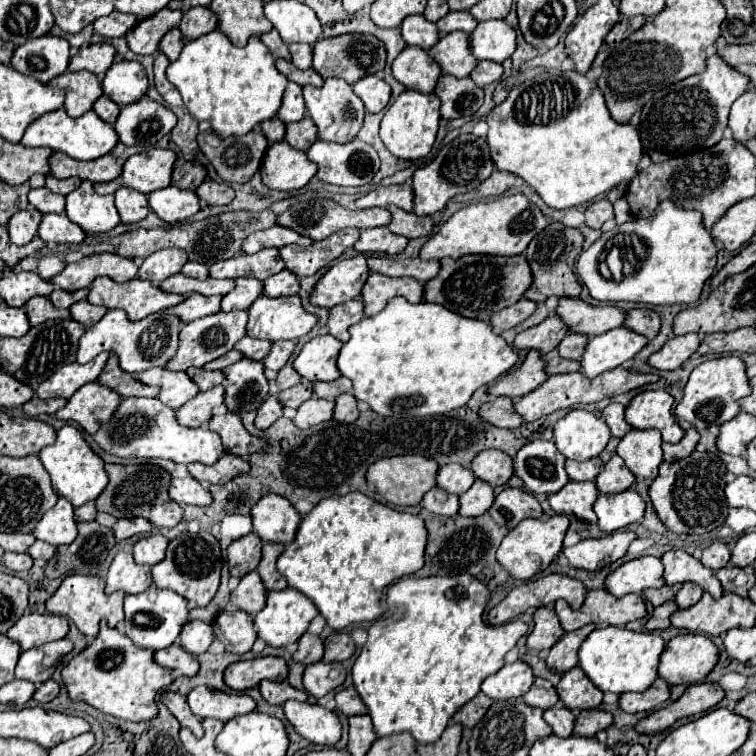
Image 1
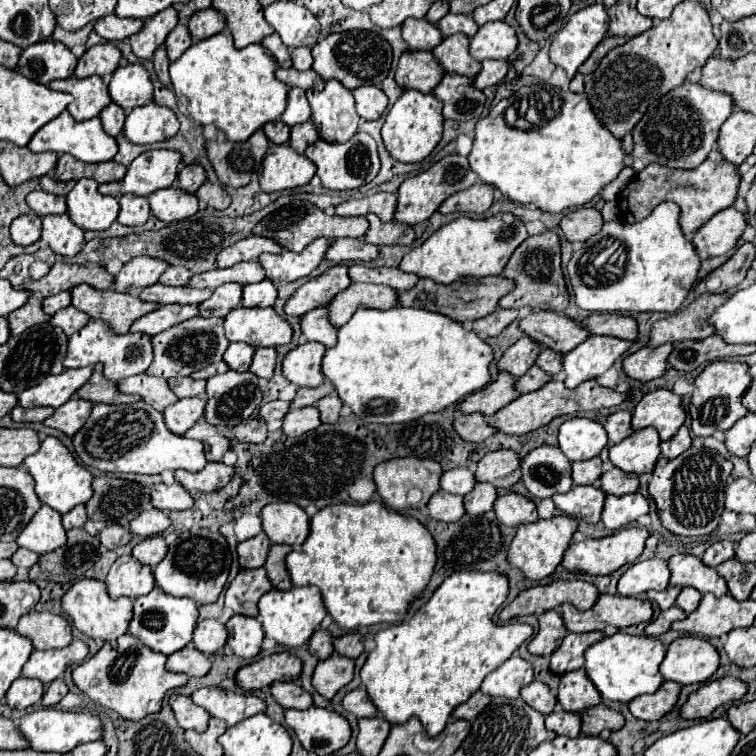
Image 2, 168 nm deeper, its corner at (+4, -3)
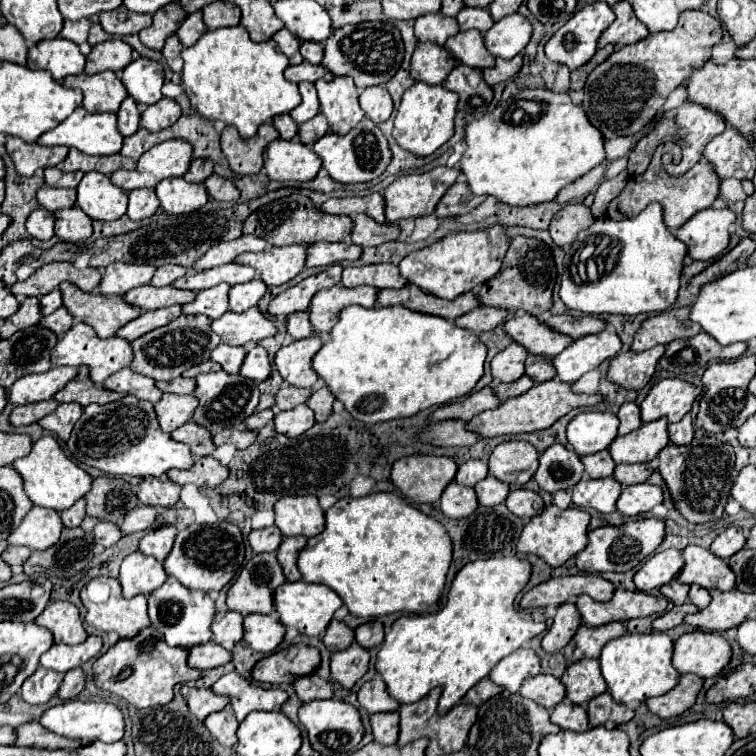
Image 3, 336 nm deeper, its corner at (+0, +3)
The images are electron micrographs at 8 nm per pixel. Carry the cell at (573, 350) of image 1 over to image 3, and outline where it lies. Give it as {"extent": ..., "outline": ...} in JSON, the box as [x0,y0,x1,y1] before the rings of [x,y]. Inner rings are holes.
{"extent":[526,354,556,382],"outline":[[[530,354],[526,360],[526,374],[538,382],[546,382],[546,380],[552,380],[556,376],[556,368],[552,364],[552,358]]]}

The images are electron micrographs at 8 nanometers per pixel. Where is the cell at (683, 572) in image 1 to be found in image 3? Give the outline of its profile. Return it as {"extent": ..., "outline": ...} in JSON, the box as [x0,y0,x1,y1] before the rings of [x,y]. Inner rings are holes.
{"extent":[678,546,734,590],"outline":[[[686,546],[682,550],[682,556],[686,562],[678,576],[682,584],[698,584],[706,590],[734,588],[734,572],[722,558],[714,556],[710,550],[704,550],[700,546]]]}

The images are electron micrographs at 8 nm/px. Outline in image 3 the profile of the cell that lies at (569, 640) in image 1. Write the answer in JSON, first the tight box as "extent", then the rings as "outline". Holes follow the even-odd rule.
{"extent":[564,622,626,662],"outline":[[[608,622],[596,628],[588,628],[582,624],[576,630],[576,636],[568,642],[564,650],[564,658],[568,662],[578,662],[584,658],[598,658],[602,646],[622,634],[626,634],[626,630],[622,628],[620,622]]]}

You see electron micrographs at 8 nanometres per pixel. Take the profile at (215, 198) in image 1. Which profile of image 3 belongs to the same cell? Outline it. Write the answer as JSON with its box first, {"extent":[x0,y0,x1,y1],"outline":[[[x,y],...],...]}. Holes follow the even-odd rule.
{"extent":[204,174,240,202],"outline":[[[212,174],[206,182],[204,182],[206,190],[208,190],[208,196],[212,200],[222,200],[222,202],[236,202],[238,196],[240,196],[240,190],[234,186],[232,180],[228,178],[222,178],[222,176],[216,176]]]}

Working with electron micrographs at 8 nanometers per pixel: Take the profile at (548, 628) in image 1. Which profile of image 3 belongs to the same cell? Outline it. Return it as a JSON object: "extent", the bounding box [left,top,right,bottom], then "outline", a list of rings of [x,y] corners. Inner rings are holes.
{"extent":[542,602,580,652],"outline":[[[572,602],[558,606],[554,622],[542,638],[542,648],[546,652],[560,652],[570,642],[570,638],[578,630],[578,626],[580,626],[580,614],[578,614],[576,606]]]}

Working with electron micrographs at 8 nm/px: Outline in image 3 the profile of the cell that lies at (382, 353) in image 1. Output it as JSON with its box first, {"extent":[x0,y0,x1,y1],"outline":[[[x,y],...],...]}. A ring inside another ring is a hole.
{"extent":[312,306,488,424],"outline":[[[348,306],[344,312],[340,312],[340,320],[332,328],[330,342],[326,342],[314,356],[312,368],[356,420],[376,424],[414,416],[430,406],[446,404],[470,394],[484,374],[486,354],[488,348],[480,342],[478,334],[460,328],[450,320],[420,316],[420,312],[408,312],[408,308],[400,306],[374,306],[368,310],[360,306]]]}

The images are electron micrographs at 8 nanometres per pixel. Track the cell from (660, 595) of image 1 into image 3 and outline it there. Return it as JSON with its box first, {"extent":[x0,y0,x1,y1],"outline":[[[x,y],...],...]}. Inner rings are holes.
{"extent":[660,582,688,604],"outline":[[[668,582],[660,588],[660,594],[664,598],[668,598],[672,604],[684,604],[686,602],[686,594],[688,594],[688,586],[680,584],[680,582]]]}

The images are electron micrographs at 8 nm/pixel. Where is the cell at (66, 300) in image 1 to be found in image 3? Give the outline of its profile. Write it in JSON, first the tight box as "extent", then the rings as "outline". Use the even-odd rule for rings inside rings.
{"extent":[40,290,62,316],"outline":[[[52,290],[50,294],[42,296],[42,300],[40,300],[40,306],[42,306],[42,312],[44,312],[44,316],[46,316],[46,314],[52,314],[54,310],[58,310],[58,308],[62,306],[62,296],[60,296],[60,290]]]}

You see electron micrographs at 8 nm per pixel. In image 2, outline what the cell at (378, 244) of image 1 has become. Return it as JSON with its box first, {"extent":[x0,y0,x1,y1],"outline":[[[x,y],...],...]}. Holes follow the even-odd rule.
{"extent":[326,240,378,264],"outline":[[[334,240],[326,250],[326,260],[340,264],[346,260],[374,260],[378,256],[378,246],[366,246],[364,240]]]}

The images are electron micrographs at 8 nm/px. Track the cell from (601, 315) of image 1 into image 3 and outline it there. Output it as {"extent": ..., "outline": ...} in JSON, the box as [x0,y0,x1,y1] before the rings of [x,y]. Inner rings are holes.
{"extent":[504,314,572,356],"outline":[[[532,314],[514,316],[506,320],[504,330],[516,342],[520,342],[530,354],[558,356],[566,344],[572,344],[570,336],[560,336],[560,332],[552,332],[552,328],[544,328],[544,322]]]}

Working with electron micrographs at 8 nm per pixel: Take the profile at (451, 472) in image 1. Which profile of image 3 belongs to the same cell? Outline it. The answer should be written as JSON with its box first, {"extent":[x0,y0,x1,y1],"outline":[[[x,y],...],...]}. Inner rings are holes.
{"extent":[454,460,488,486],"outline":[[[468,460],[468,462],[458,466],[458,472],[456,472],[454,480],[458,484],[462,484],[462,486],[474,486],[482,478],[486,478],[486,474],[488,474],[486,462],[482,462],[482,460]]]}

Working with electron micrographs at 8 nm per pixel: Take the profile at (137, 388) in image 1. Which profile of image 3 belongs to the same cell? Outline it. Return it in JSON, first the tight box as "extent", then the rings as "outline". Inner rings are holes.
{"extent":[54,368,124,406],"outline":[[[80,368],[76,380],[68,382],[54,398],[58,402],[78,402],[82,406],[88,406],[92,402],[96,404],[108,404],[114,400],[120,400],[124,396],[124,392],[108,392],[106,388],[92,384],[92,380],[88,380],[88,368]]]}

